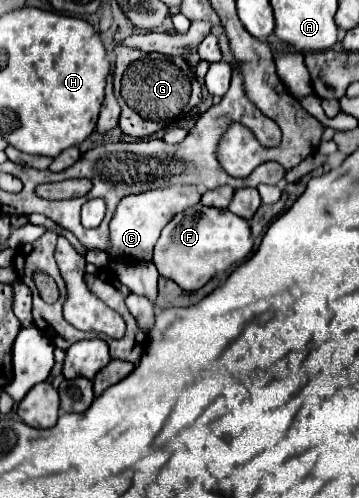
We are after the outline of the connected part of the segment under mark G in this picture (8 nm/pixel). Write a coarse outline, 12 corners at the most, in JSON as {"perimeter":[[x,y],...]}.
{"perimeter":[[172,60],[132,62],[122,78],[120,128],[146,138],[190,98]]}

